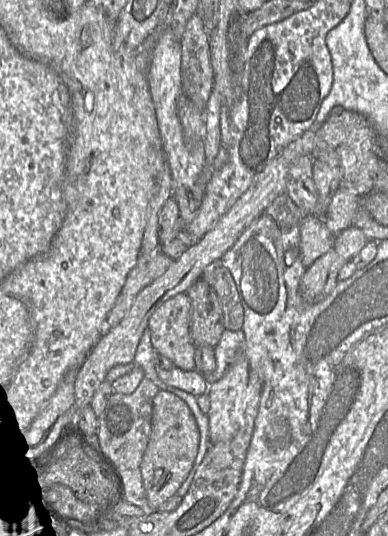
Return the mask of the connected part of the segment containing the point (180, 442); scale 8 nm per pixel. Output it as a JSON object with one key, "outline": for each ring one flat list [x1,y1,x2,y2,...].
{"outline":[[159,390,153,399,150,439,139,467,149,510,158,510,163,502,177,494,192,469,199,443,200,432,186,403,172,392]]}

